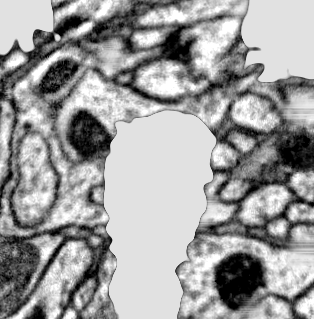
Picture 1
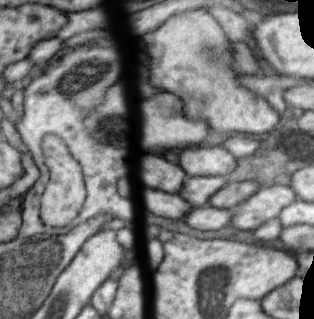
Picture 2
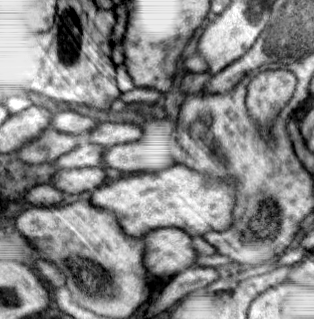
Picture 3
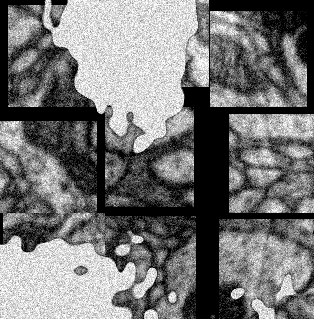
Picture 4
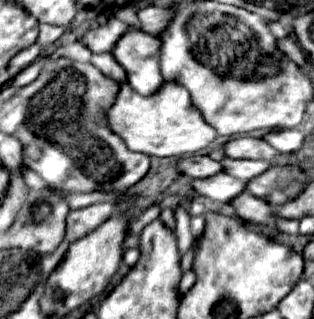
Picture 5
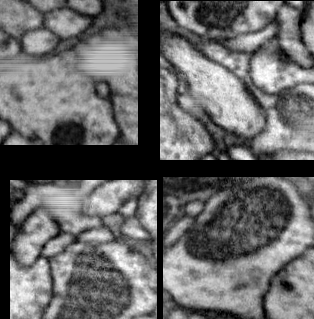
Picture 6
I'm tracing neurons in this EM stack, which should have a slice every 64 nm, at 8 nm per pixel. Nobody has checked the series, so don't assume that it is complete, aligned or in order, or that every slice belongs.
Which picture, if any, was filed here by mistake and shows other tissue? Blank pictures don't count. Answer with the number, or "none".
none

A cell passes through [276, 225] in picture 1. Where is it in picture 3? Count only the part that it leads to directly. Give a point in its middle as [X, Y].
[15, 103]

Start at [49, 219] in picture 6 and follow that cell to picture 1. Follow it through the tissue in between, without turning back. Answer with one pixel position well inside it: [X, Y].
[166, 78]

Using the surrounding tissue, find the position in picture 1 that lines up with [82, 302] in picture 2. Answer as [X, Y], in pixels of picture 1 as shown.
[65, 301]

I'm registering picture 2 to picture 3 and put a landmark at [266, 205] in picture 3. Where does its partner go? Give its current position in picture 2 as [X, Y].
[71, 107]

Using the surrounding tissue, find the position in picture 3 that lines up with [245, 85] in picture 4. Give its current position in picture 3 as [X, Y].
[64, 257]

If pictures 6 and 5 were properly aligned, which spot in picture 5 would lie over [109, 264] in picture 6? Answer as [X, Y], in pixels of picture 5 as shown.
[50, 88]

